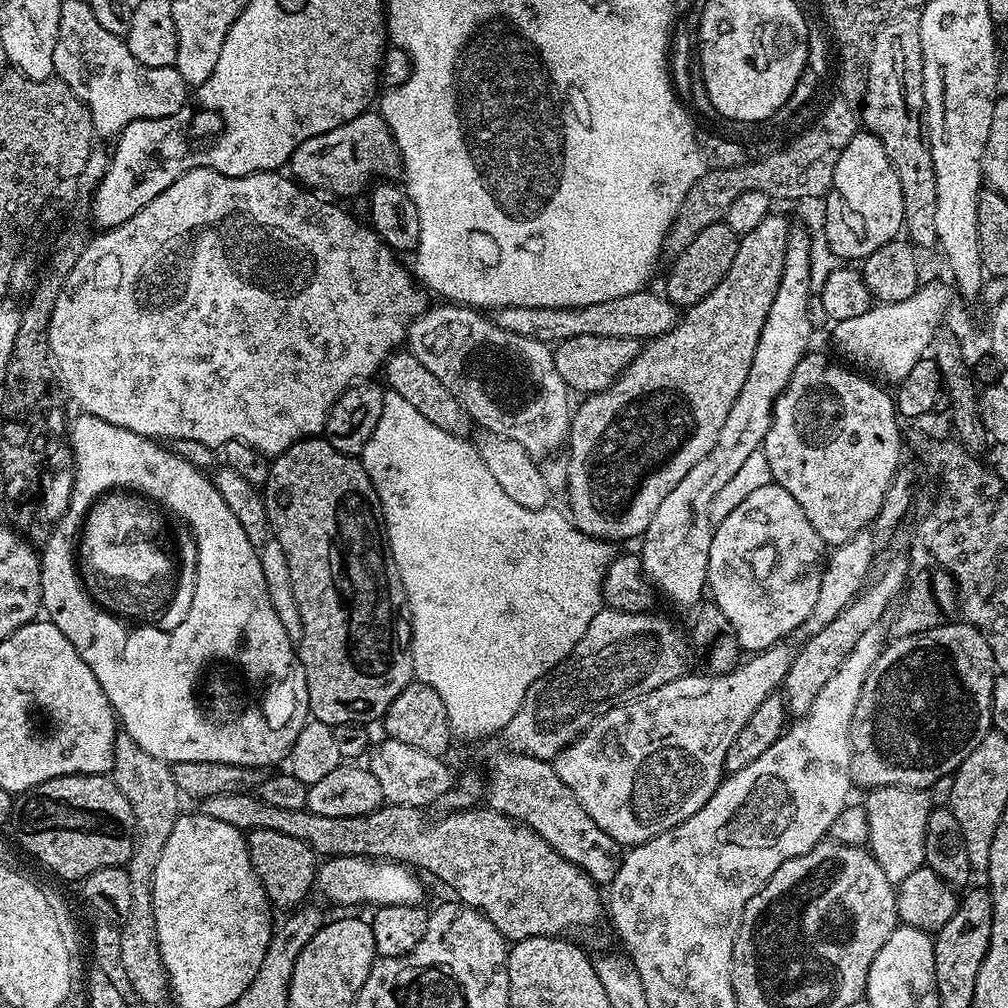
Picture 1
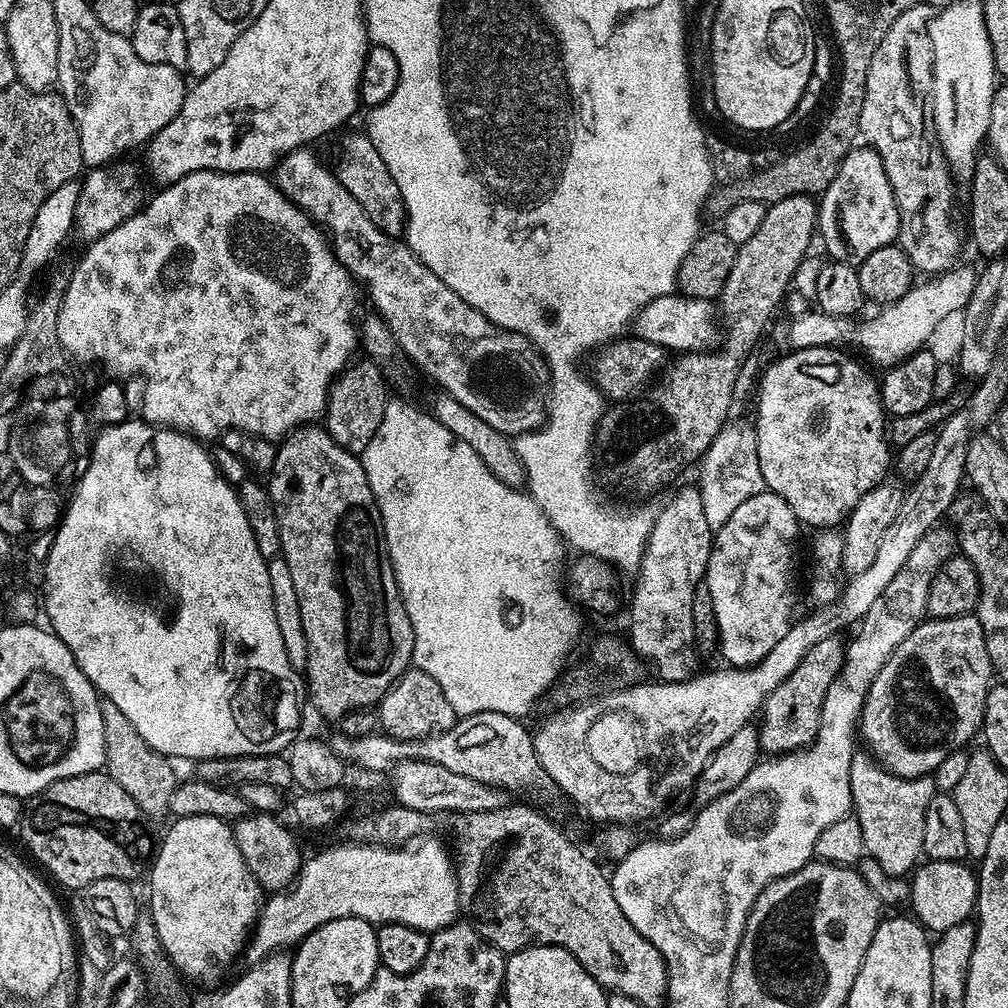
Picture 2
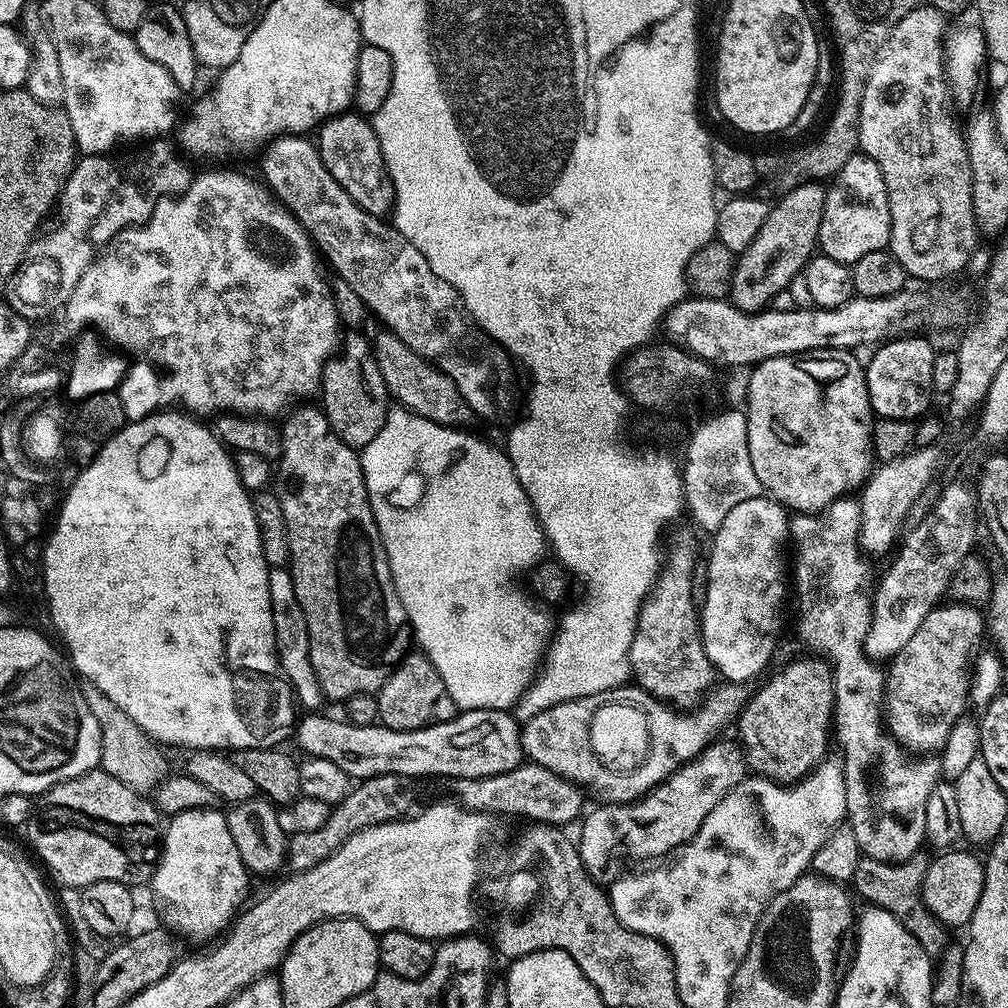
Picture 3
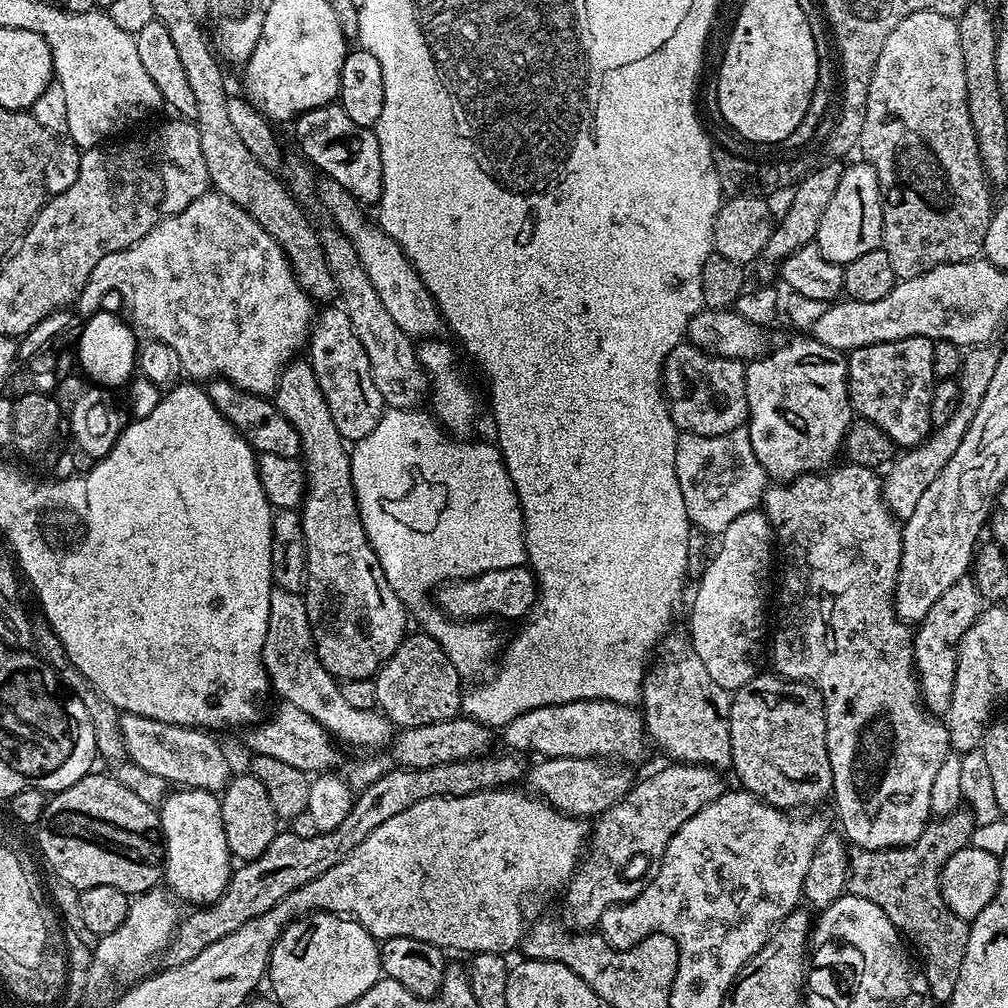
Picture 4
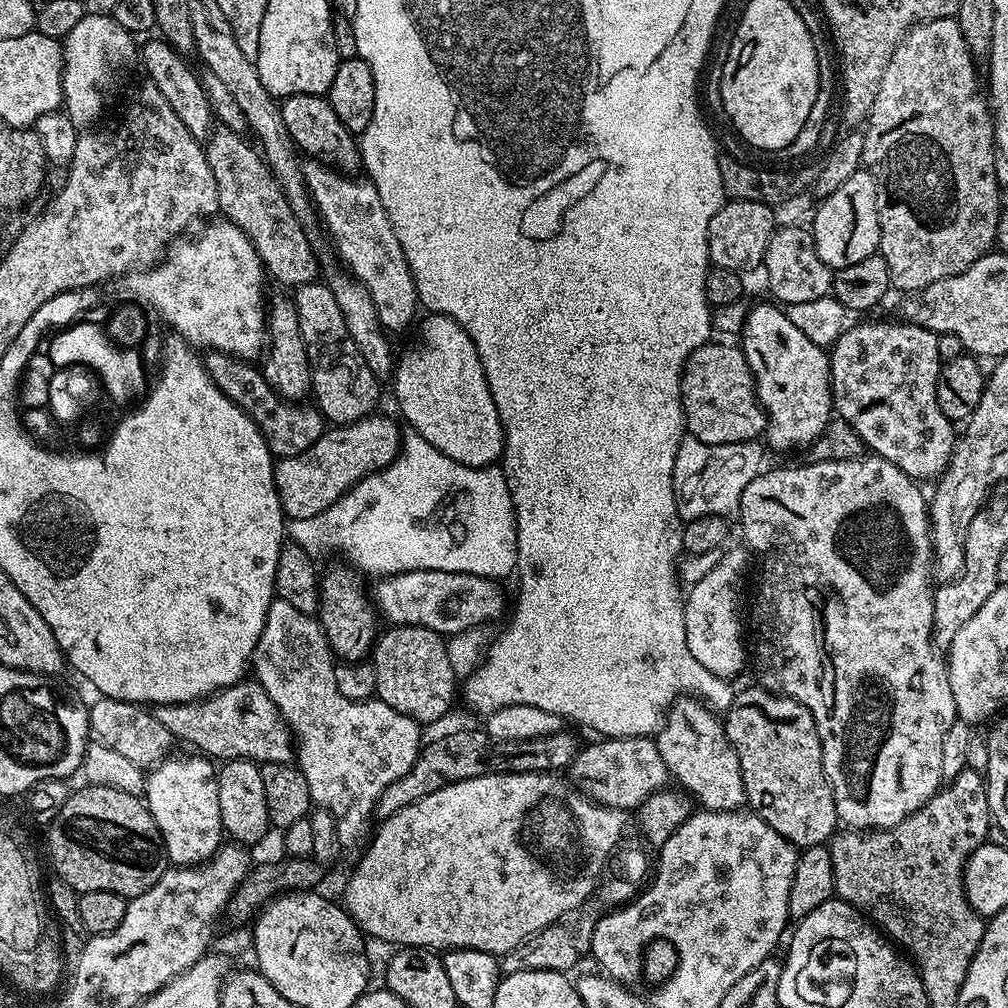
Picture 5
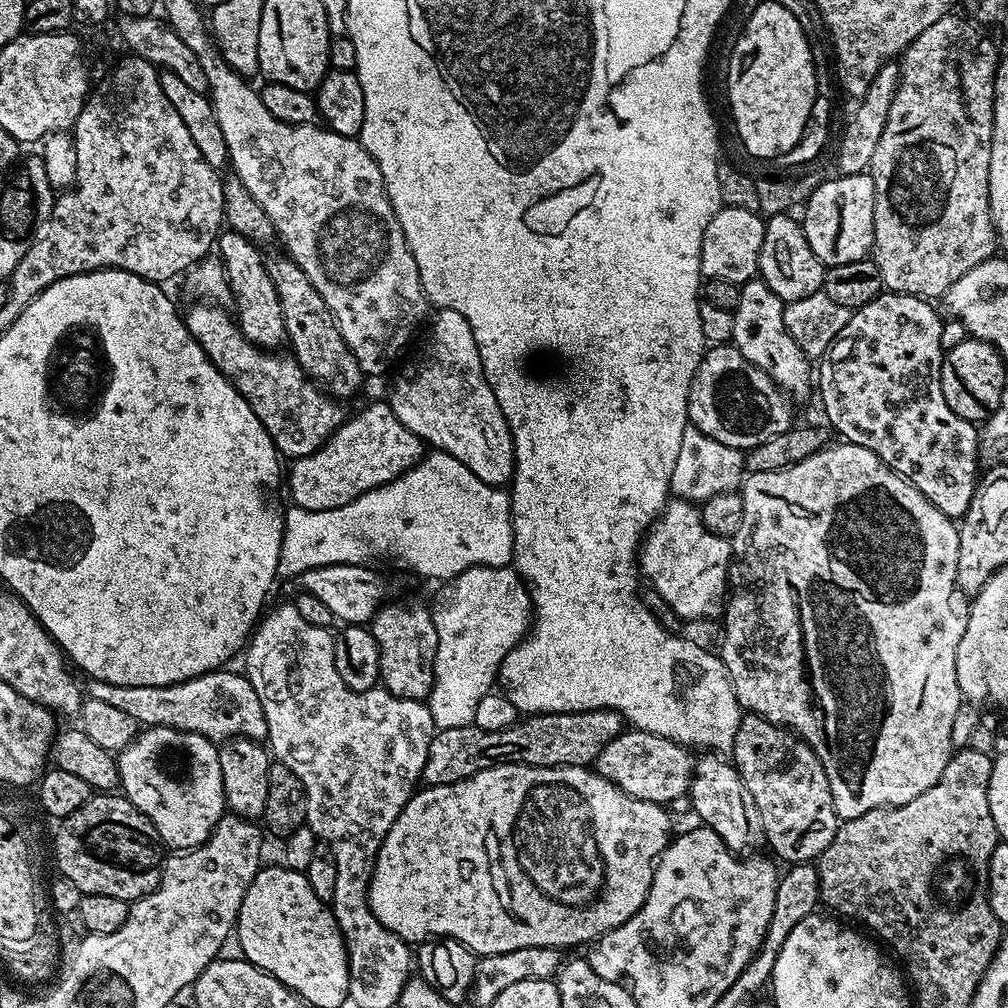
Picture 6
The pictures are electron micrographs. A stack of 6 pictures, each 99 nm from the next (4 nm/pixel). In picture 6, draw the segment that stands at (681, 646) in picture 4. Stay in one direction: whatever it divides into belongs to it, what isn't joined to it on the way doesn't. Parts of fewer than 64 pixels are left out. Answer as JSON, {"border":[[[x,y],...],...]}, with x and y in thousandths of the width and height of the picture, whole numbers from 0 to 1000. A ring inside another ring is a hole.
{"border":[[[713,749],[695,750],[698,751],[689,755],[685,783],[685,795],[687,794],[688,804],[694,809],[693,816],[708,823],[708,827],[712,827],[712,831],[716,831],[718,838],[726,845],[738,847],[743,843],[753,842],[750,840],[759,836],[756,812],[744,784],[740,784],[740,776],[736,776],[734,765],[730,763],[729,757]]]}

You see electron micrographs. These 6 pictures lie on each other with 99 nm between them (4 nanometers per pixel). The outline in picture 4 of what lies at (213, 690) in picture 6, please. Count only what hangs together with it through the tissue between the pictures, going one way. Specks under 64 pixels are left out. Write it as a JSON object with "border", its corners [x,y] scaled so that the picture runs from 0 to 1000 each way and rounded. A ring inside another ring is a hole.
{"border":[[[285,696],[275,699],[274,707],[266,715],[263,713],[245,723],[247,747],[277,752],[280,756],[296,760],[296,764],[307,768],[316,768],[333,760],[329,758],[335,757],[337,750],[333,747],[335,738],[329,727],[324,726],[315,716],[312,716],[312,712],[304,708],[304,704],[296,704],[296,700]]]}

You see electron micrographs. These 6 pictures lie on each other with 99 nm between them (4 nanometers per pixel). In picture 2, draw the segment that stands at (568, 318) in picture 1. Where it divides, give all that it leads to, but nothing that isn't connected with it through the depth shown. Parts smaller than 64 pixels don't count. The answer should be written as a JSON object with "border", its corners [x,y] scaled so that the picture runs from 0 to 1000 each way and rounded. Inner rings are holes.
{"border":[[[678,292],[651,296],[633,311],[625,325],[631,328],[628,329],[630,336],[649,339],[667,351],[706,347],[716,335],[716,325],[707,299],[689,298]]]}

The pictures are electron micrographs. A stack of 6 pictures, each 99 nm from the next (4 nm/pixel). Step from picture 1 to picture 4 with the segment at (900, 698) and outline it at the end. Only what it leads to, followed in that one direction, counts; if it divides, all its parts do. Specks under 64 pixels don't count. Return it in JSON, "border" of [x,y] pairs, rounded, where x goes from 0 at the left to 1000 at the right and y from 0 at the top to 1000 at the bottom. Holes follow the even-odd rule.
{"border":[[[957,573],[946,577],[946,581],[942,581],[942,585],[938,585],[938,589],[935,589],[935,593],[931,593],[931,597],[927,597],[927,601],[923,601],[919,613],[912,616],[905,633],[905,658],[909,664],[909,674],[913,677],[913,693],[920,705],[926,708],[939,707],[946,688],[952,638],[958,625],[962,625],[962,621],[972,612],[973,606],[974,596],[968,578],[962,573]]]}

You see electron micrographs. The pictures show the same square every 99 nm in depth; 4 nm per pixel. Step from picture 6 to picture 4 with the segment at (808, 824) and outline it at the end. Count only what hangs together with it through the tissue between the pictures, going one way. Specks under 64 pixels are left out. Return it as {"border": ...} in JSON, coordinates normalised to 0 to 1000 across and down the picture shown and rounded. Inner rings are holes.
{"border":[[[751,669],[744,673],[744,677],[740,677],[736,682],[729,684],[728,689],[725,691],[726,699],[724,700],[724,708],[722,715],[724,716],[724,740],[726,741],[725,765],[730,765],[730,770],[735,774],[737,781],[741,785],[746,786],[754,794],[760,795],[764,800],[775,804],[802,804],[805,798],[813,798],[817,793],[822,793],[825,784],[825,761],[823,760],[823,752],[821,751],[821,741],[819,740],[819,704],[817,703],[817,691],[813,689],[813,686],[805,678],[796,675],[779,675],[773,669],[765,669],[766,671],[757,671]]]}

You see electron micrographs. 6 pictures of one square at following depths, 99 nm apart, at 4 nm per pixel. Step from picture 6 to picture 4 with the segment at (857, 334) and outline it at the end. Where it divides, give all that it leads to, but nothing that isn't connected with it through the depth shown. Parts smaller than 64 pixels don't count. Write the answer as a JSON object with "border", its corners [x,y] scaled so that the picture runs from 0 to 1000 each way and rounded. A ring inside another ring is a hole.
{"border":[[[908,333],[848,345],[841,353],[841,390],[850,414],[867,419],[894,445],[909,444],[926,428],[923,399],[929,377],[926,338]]]}

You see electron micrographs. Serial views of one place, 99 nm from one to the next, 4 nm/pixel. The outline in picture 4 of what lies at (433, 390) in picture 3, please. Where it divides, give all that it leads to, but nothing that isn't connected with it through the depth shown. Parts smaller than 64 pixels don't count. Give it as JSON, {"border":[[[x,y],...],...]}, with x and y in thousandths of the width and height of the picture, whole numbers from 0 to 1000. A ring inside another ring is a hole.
{"border":[[[322,220],[316,224],[315,233],[323,264],[327,264],[327,272],[331,272],[336,301],[347,315],[347,323],[351,323],[351,331],[355,331],[355,339],[359,339],[359,347],[363,347],[363,355],[367,355],[367,371],[371,371],[375,391],[379,391],[385,405],[416,406],[420,402],[417,400],[426,396],[427,374],[417,363],[417,351],[410,334],[403,332],[399,323],[387,315],[383,304],[379,304],[379,296],[375,296],[375,290],[355,260],[348,240],[337,227],[328,220]]]}

